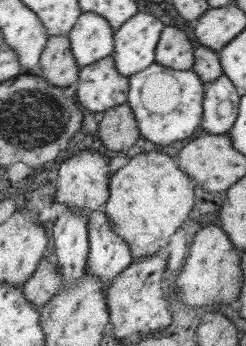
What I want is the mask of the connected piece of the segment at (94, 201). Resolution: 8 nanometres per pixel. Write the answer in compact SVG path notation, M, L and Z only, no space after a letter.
M93 149L80 150L68 160L61 162L53 175L56 192L53 201L62 205L78 207L77 211L88 218L91 211L101 209L108 198L109 159Z

